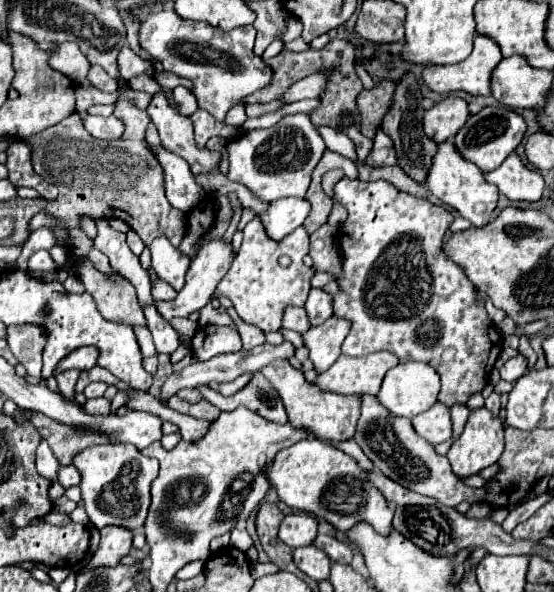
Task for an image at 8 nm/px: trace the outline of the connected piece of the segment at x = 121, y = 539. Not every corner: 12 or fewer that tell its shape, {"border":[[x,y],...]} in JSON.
{"border":[[108,525],[102,533],[100,547],[92,563],[110,565],[128,555],[132,531]]}

